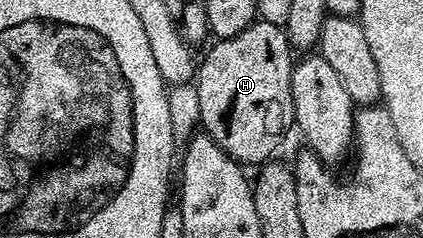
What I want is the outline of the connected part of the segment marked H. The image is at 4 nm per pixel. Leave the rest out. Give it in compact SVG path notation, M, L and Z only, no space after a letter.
M260 19L239 35L212 42L209 54L195 69L199 95L200 128L232 161L242 166L260 166L281 145L285 128L293 121L291 75L295 53L284 28Z

